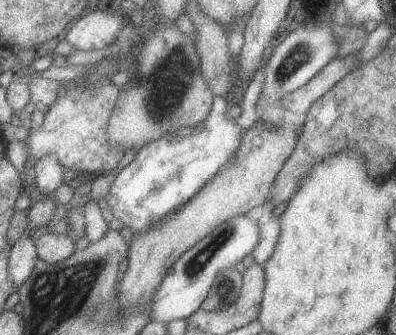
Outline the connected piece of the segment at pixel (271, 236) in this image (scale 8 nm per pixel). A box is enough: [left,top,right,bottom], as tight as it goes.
[250,200,280,265]

